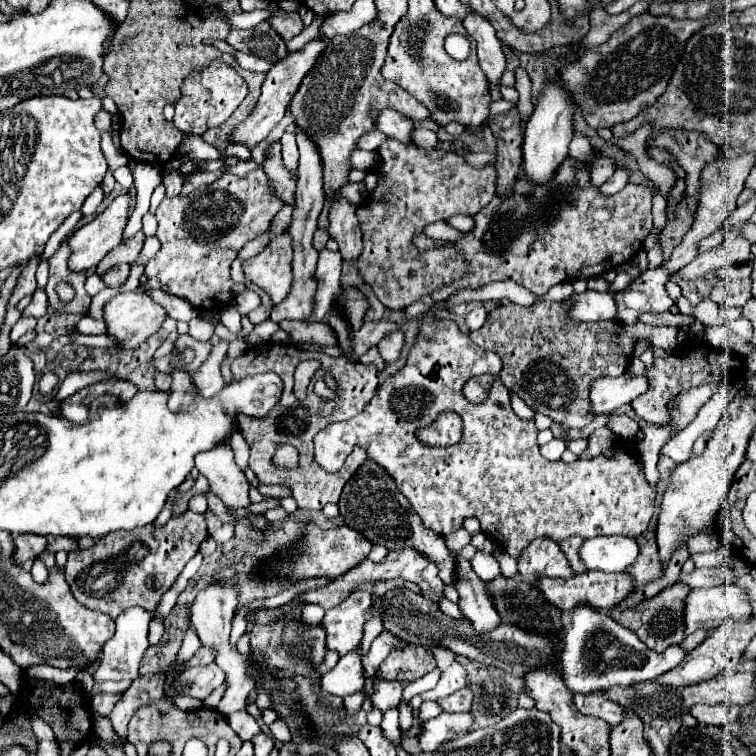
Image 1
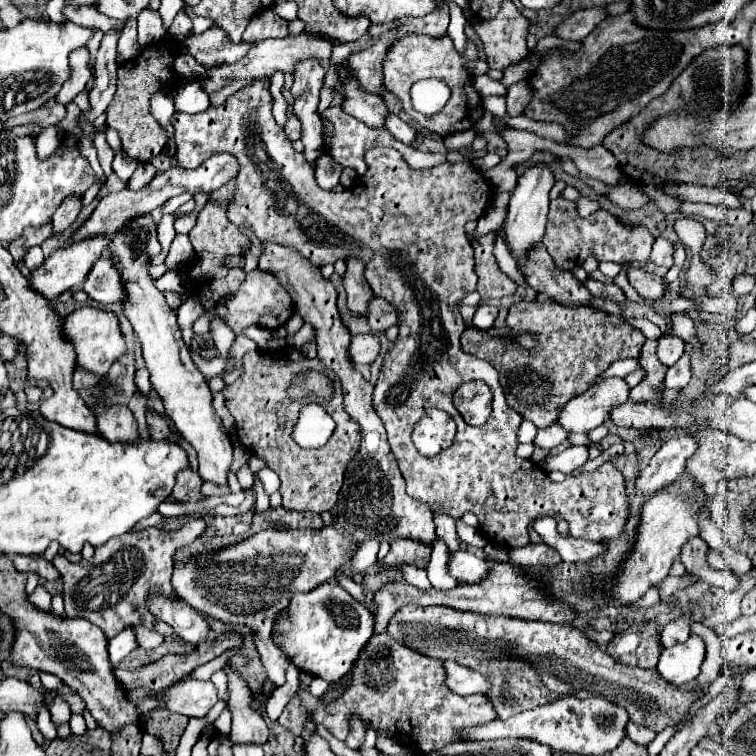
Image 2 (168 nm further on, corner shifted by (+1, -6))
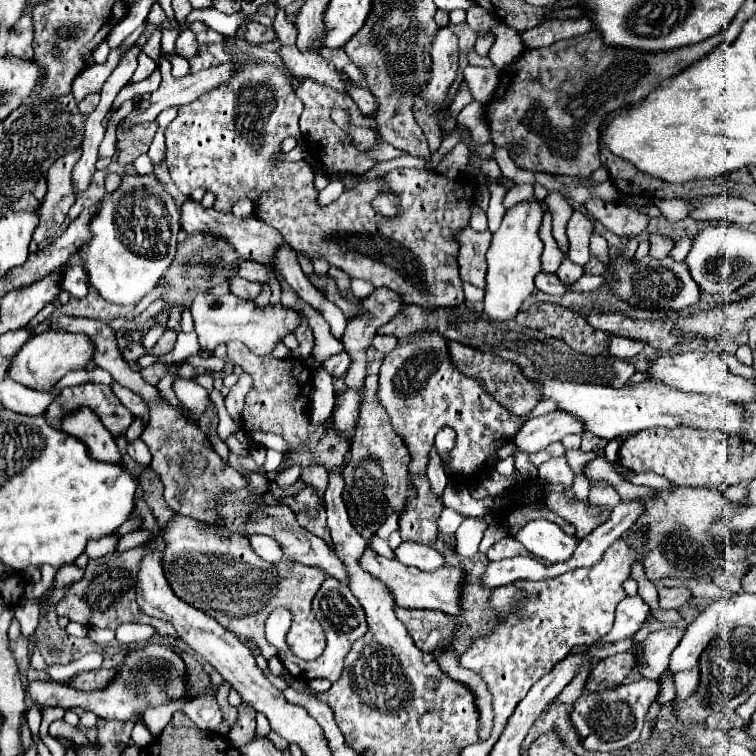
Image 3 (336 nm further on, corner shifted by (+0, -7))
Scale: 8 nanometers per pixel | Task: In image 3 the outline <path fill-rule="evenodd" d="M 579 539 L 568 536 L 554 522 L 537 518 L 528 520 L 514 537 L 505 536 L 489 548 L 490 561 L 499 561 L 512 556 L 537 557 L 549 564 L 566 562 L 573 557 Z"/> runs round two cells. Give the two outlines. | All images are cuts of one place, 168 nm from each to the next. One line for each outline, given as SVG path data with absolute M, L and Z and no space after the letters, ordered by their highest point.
M542 518L528 520L513 538L533 557L544 559L549 564L570 560L580 541L564 533L558 524Z
M510 535L505 536L499 542L495 542L487 553L490 561L499 561L505 558L512 558L512 556L533 557L532 553L525 550L524 546L520 545L520 542L515 541L515 538Z

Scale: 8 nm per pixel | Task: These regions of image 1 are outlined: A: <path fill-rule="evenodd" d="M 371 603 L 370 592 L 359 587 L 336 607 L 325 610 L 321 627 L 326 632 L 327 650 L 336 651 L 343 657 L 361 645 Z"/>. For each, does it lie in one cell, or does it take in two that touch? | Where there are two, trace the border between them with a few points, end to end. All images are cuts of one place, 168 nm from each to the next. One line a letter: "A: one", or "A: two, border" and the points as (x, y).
A: one

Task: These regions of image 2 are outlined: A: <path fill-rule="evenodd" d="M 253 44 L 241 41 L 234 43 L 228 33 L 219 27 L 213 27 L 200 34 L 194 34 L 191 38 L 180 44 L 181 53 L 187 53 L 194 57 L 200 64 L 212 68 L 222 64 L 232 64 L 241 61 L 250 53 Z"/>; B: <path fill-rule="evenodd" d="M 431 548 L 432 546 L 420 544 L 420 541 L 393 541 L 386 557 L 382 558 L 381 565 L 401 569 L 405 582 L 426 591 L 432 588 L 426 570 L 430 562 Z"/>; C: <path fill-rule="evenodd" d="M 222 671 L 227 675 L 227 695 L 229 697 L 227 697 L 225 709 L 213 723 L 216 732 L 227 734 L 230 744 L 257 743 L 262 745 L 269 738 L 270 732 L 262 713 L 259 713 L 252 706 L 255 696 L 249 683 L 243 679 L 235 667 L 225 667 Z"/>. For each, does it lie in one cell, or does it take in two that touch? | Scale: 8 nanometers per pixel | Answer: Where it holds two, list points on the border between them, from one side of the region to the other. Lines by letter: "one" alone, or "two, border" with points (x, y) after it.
A: one
B: two, border (401, 568), (405, 562), (409, 562), (425, 569)
C: two, border (226, 705), (231, 719), (228, 734)

